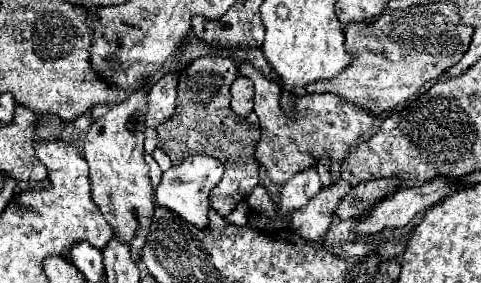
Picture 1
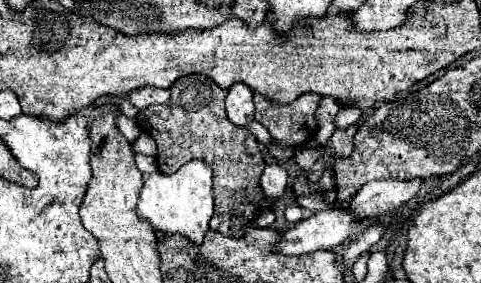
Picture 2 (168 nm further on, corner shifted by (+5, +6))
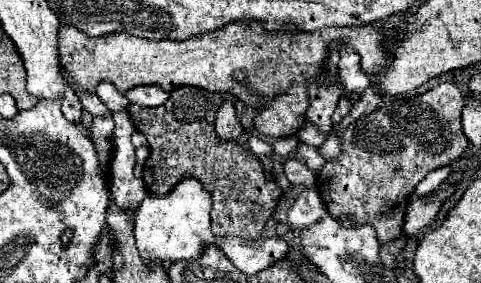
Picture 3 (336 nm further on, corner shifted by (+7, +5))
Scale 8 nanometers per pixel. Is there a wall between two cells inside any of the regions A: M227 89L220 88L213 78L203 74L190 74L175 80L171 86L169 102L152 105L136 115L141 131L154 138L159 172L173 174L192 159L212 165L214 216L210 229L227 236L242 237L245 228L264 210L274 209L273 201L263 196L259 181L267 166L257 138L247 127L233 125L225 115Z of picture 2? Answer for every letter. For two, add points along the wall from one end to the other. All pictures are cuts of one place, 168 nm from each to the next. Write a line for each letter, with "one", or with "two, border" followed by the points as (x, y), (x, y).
A: one

